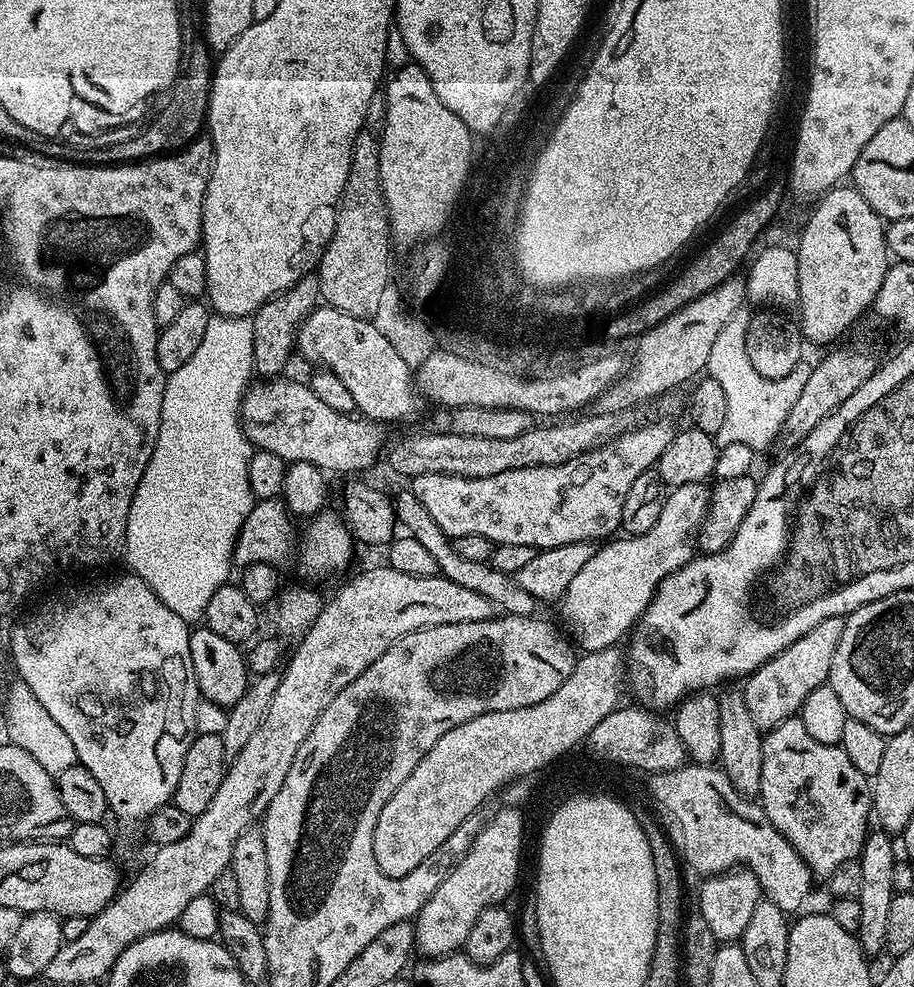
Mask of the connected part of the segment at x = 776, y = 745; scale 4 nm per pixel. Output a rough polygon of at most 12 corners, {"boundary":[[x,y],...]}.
{"boundary":[[799,718],[767,729],[758,803],[816,878],[859,857],[869,777]]}

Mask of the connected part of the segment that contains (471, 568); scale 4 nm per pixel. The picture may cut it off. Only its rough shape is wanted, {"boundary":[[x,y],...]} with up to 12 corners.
{"boundary":[[412,491],[394,503],[399,527],[439,575],[482,594],[497,613],[537,615],[538,601],[490,563],[459,557]]}

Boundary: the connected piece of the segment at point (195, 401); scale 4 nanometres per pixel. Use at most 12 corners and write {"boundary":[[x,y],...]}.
{"boundary":[[249,317],[164,381],[123,559],[178,618],[229,583],[254,497]]}

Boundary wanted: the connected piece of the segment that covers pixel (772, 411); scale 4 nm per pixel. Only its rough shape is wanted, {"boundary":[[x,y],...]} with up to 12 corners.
{"boundary":[[740,308],[710,349],[726,393],[720,448],[777,443],[811,367],[765,378],[750,366]]}

